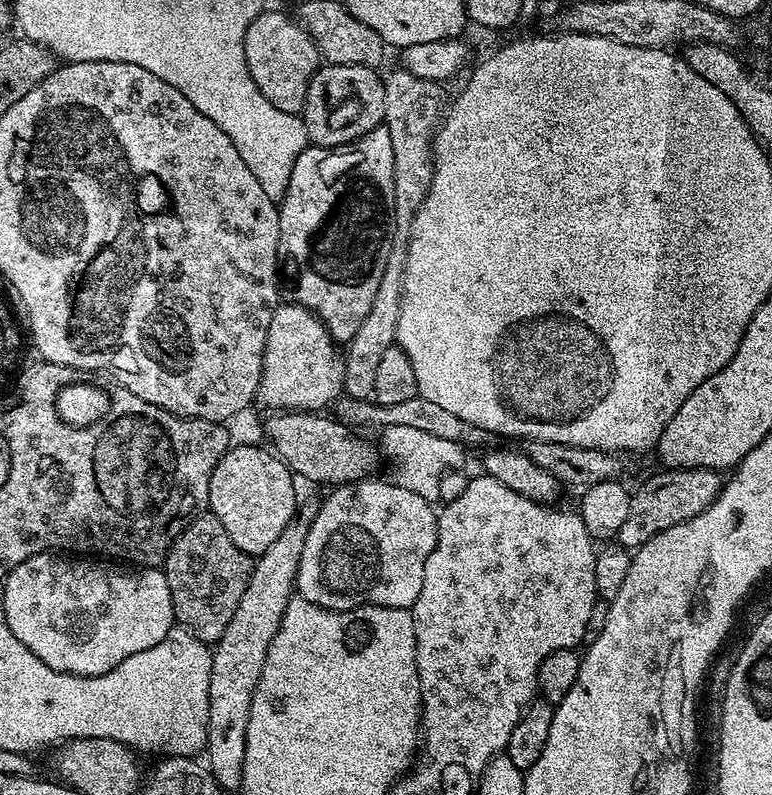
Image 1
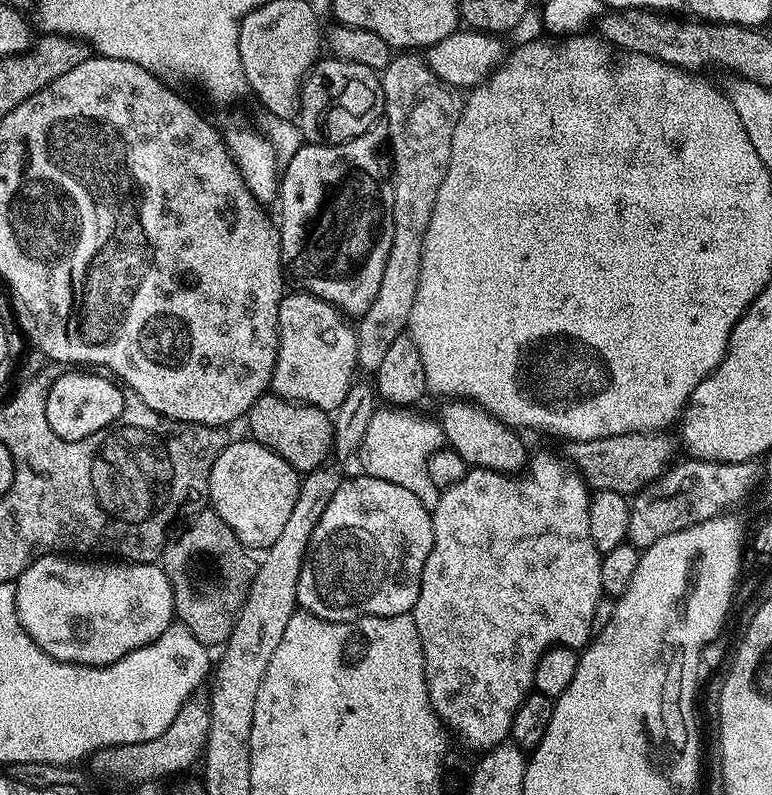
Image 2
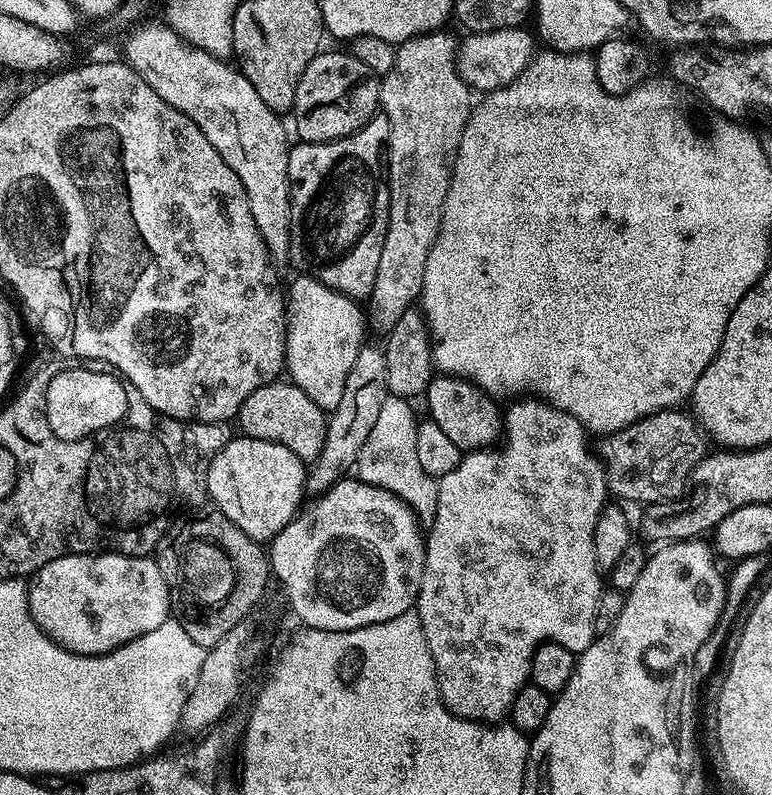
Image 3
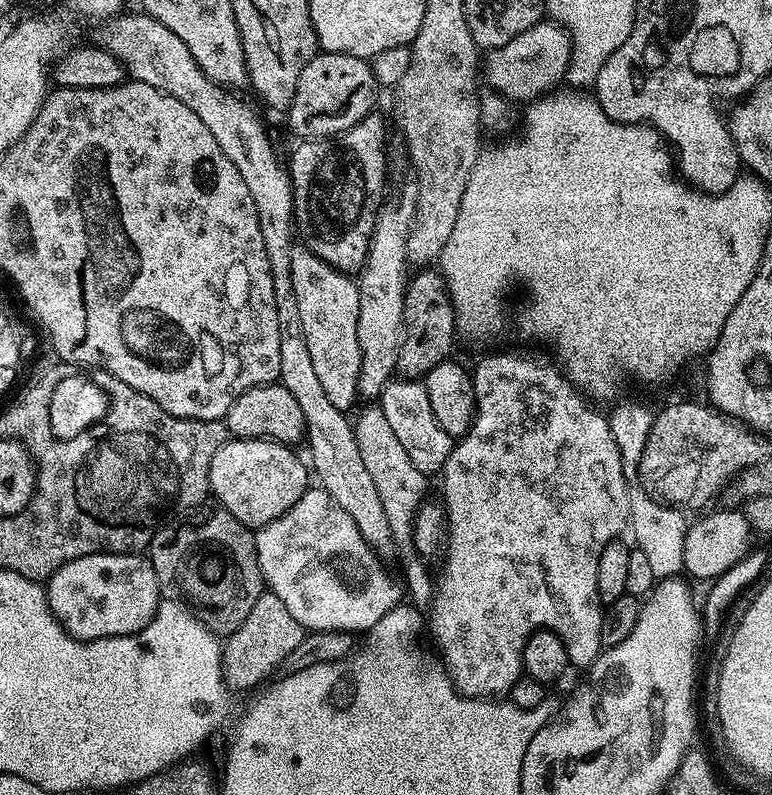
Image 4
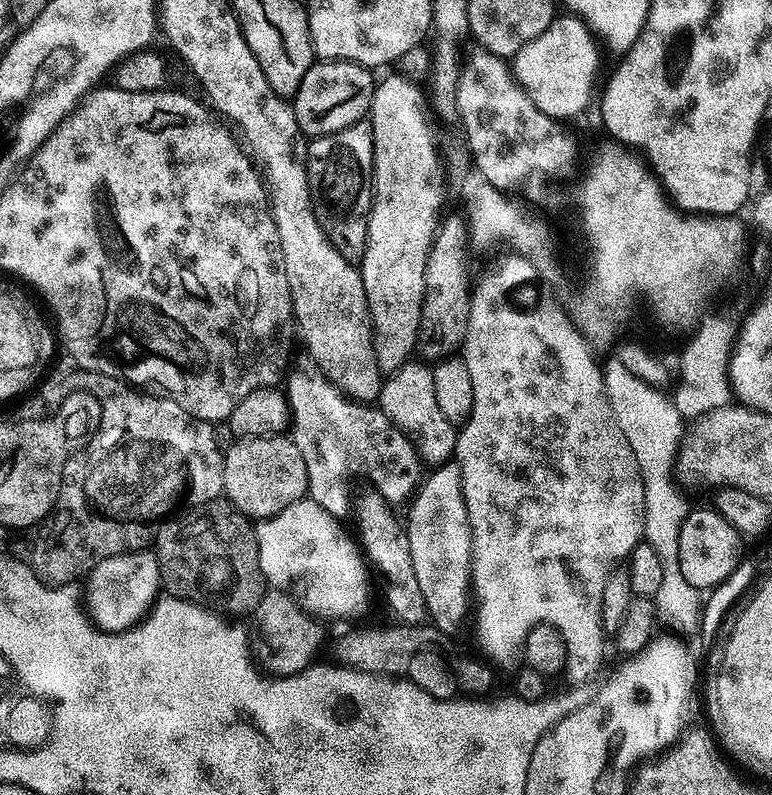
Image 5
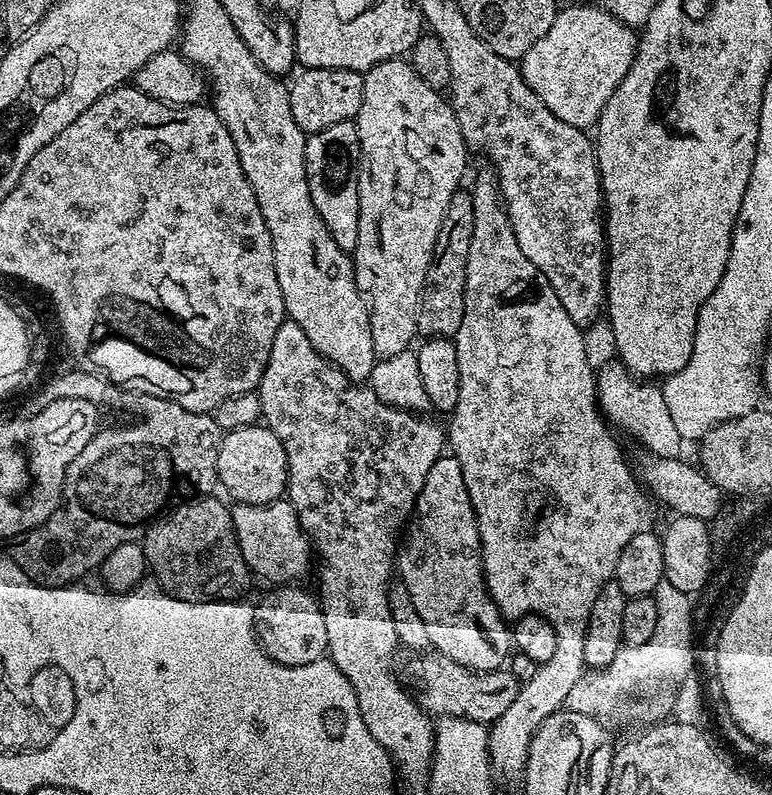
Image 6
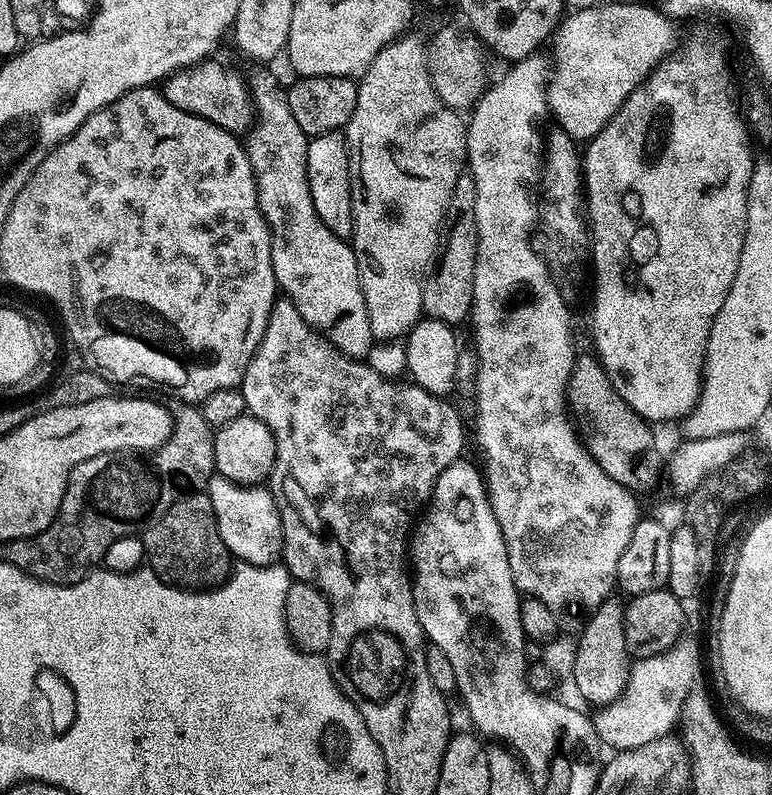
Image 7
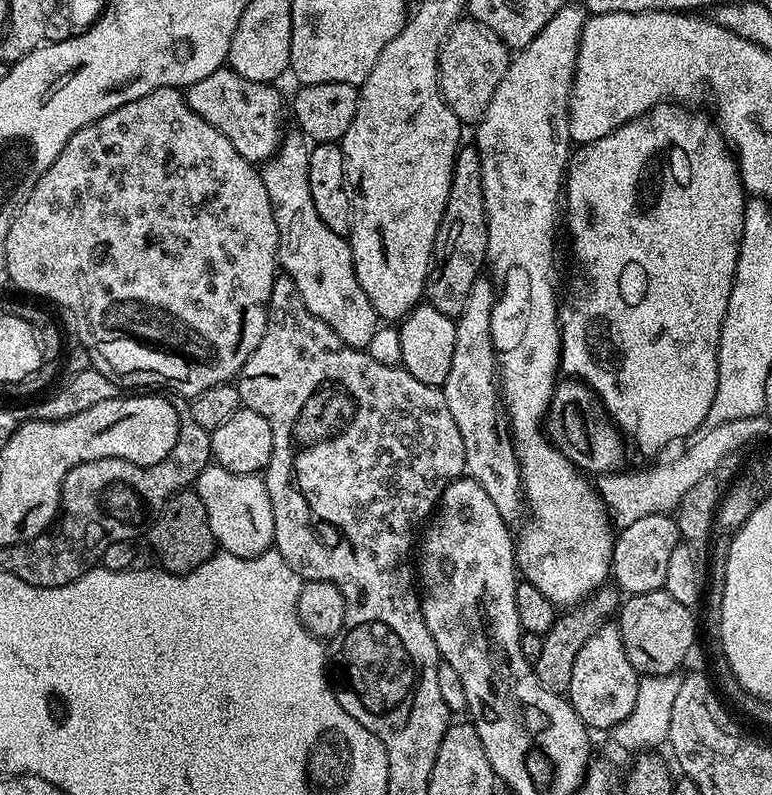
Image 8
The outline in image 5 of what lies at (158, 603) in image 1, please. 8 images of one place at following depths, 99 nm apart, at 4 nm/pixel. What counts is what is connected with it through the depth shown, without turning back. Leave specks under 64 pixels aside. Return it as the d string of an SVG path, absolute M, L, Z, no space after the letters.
M121 551L118 556L98 560L87 573L82 608L87 619L102 632L126 632L148 615L161 591L160 571L151 551Z

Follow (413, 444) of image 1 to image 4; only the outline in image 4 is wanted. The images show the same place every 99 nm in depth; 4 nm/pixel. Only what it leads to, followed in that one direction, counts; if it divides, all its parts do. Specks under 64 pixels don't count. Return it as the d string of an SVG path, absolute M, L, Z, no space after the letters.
M378 406L366 409L355 421L354 431L358 442L359 454L362 462L365 463L366 470L369 471L370 478L374 481L374 486L378 491L378 496L382 501L382 508L385 511L389 539L394 542L402 560L405 576L402 576L404 586L412 606L425 611L432 600L434 591L434 580L430 578L428 570L424 564L425 557L421 554L415 535L415 514L419 512L422 504L425 503L426 490L429 480L427 475L420 470L407 457L406 450L402 447L402 442L394 435L394 430L390 427L390 422L386 418L384 411Z

